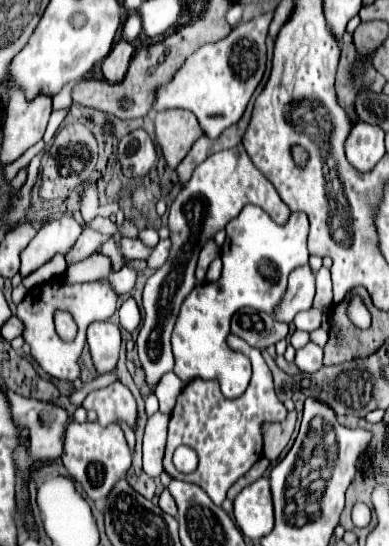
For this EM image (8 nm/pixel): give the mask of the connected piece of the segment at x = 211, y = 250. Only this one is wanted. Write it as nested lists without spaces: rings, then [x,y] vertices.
[[[211,238],[211,240],[207,240],[207,244],[203,246],[201,256],[199,256],[199,264],[197,264],[197,272],[195,272],[199,282],[205,280],[205,272],[207,272],[207,268],[209,268],[209,264],[211,264],[217,256],[219,256],[219,246],[217,246],[215,240]]]

